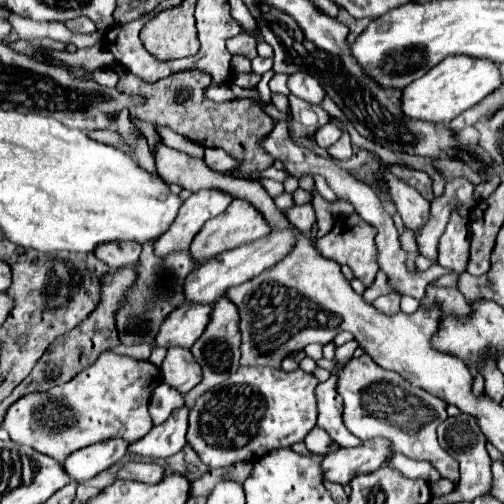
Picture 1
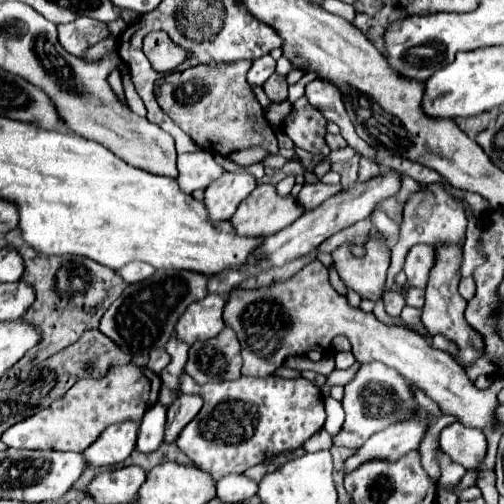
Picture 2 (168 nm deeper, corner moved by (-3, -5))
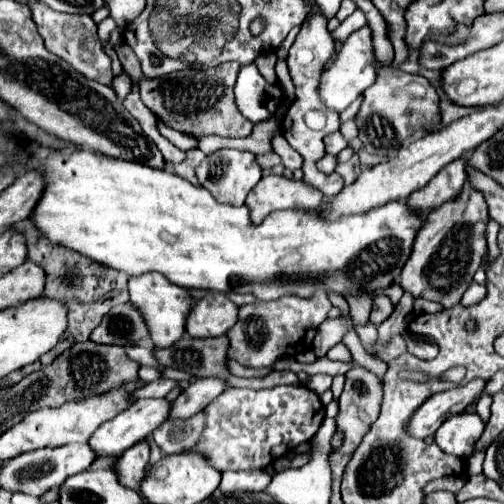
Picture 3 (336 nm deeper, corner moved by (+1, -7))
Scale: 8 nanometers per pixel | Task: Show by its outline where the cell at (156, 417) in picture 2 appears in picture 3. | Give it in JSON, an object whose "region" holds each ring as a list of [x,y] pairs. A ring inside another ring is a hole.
{"region":[[[146,439],[132,445],[128,451],[124,451],[116,463],[116,471],[120,475],[120,481],[140,493],[140,481],[144,479],[148,471],[148,459],[150,459],[150,443]]]}

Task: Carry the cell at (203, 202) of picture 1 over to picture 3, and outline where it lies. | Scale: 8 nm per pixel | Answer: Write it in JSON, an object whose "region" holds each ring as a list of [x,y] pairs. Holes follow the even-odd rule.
{"region":[[[220,149],[216,153],[210,153],[202,165],[196,169],[196,177],[206,187],[218,203],[240,207],[246,199],[246,195],[254,189],[254,185],[260,181],[262,171],[256,163],[256,157],[248,151],[236,151],[236,149]]]}

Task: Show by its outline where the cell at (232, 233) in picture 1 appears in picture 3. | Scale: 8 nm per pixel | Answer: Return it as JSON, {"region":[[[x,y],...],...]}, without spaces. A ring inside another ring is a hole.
{"region":[[[268,175],[262,177],[258,185],[248,193],[244,205],[250,211],[252,225],[258,225],[272,211],[284,211],[284,209],[314,211],[320,203],[322,195],[314,187],[296,179]]]}

